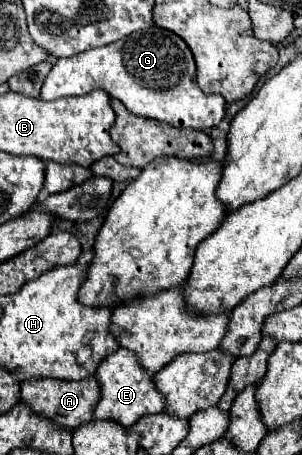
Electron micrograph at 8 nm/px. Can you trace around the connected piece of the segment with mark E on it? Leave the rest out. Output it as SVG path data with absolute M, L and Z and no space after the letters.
M119 347L115 353L105 357L99 363L97 377L101 377L101 405L97 405L95 419L113 417L113 421L121 421L121 425L129 427L139 417L159 413L167 405L165 395L159 393L159 389L155 387L155 375L143 369L143 365L131 349Z

